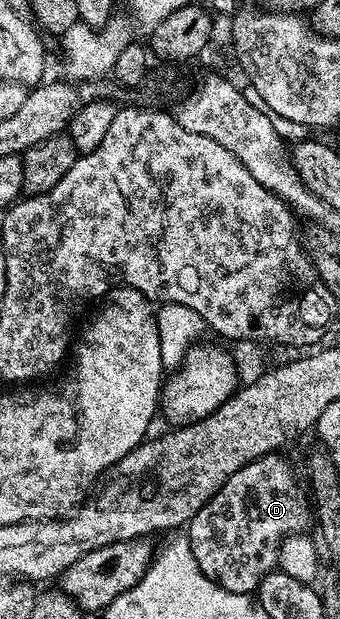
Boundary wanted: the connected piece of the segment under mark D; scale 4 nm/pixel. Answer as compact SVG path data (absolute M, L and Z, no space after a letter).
M280 453L263 455L238 469L238 473L229 477L222 489L218 489L216 496L202 505L202 509L198 509L196 516L186 525L188 551L194 553L196 567L202 569L205 577L211 583L218 584L222 591L252 595L259 588L260 582L277 570L281 543L289 535L307 532L308 522L313 522L309 500L296 484L296 471L282 456Z

